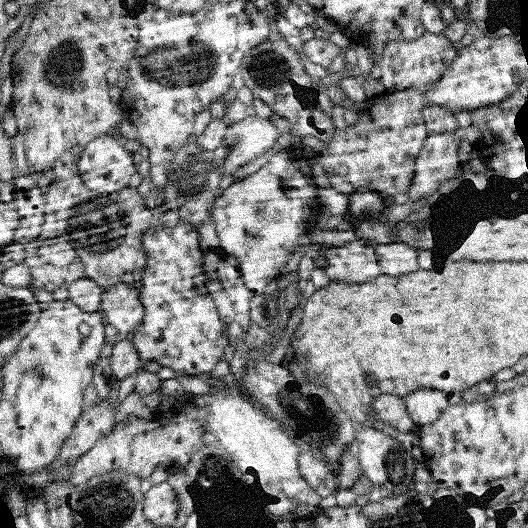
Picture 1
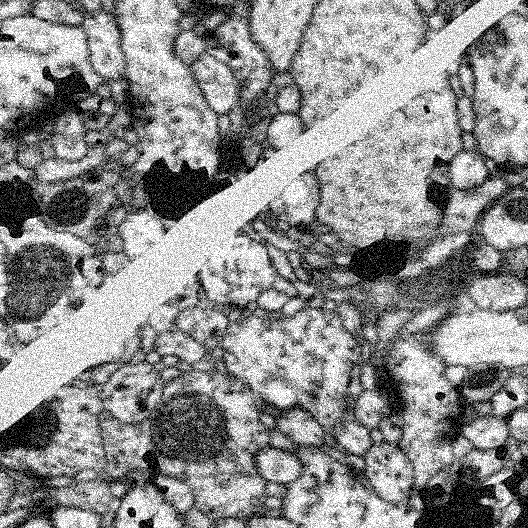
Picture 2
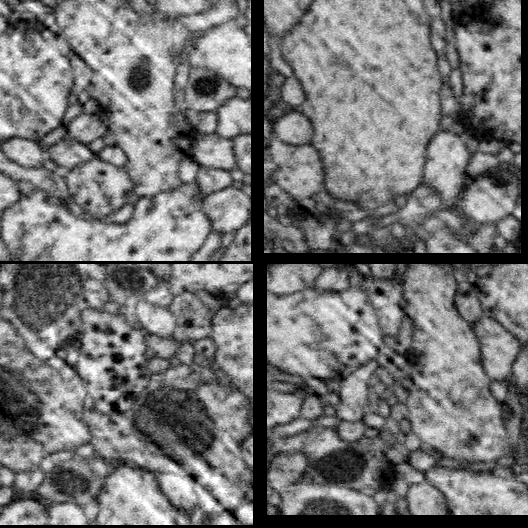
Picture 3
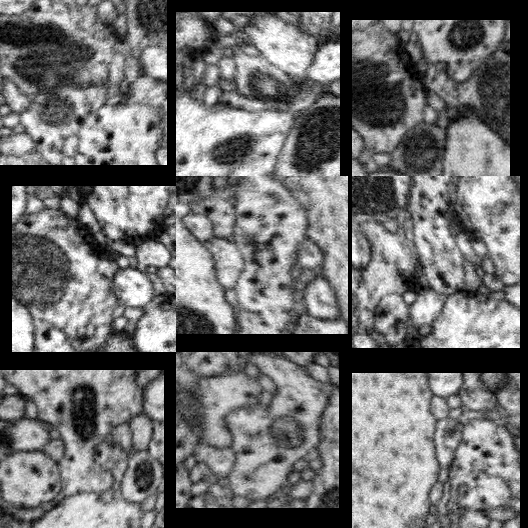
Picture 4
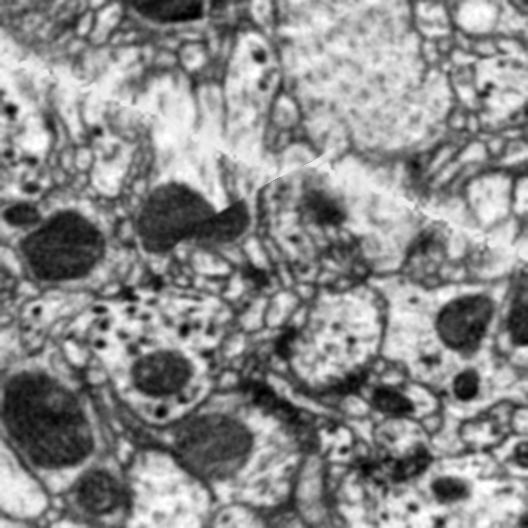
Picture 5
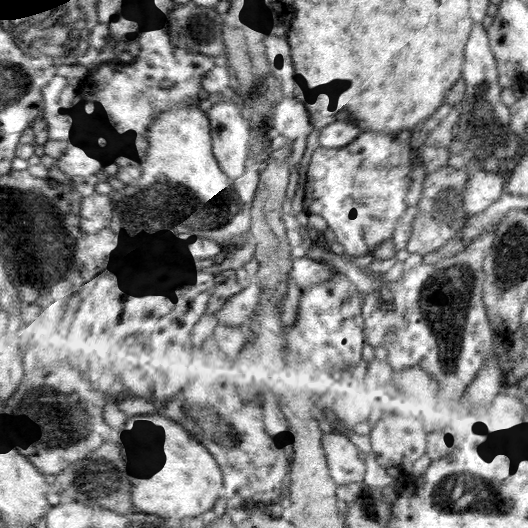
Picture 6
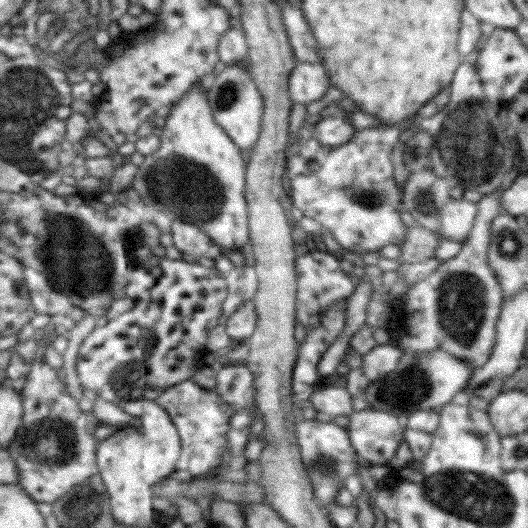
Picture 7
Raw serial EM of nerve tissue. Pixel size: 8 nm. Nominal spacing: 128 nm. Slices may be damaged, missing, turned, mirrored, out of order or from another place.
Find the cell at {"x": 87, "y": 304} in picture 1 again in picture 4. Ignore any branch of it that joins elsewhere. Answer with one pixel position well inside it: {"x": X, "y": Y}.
{"x": 136, "y": 290}

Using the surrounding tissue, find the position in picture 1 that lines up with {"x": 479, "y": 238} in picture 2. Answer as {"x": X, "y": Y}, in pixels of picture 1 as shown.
{"x": 360, "y": 435}

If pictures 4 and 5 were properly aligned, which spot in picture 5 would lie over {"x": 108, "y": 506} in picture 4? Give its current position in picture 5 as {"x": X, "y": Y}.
{"x": 481, "y": 479}

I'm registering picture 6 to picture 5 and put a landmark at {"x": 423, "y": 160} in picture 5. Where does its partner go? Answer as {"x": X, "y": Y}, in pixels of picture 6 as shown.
{"x": 420, "y": 143}

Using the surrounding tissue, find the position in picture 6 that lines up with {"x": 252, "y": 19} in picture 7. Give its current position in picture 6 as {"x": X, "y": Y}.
{"x": 243, "y": 60}

